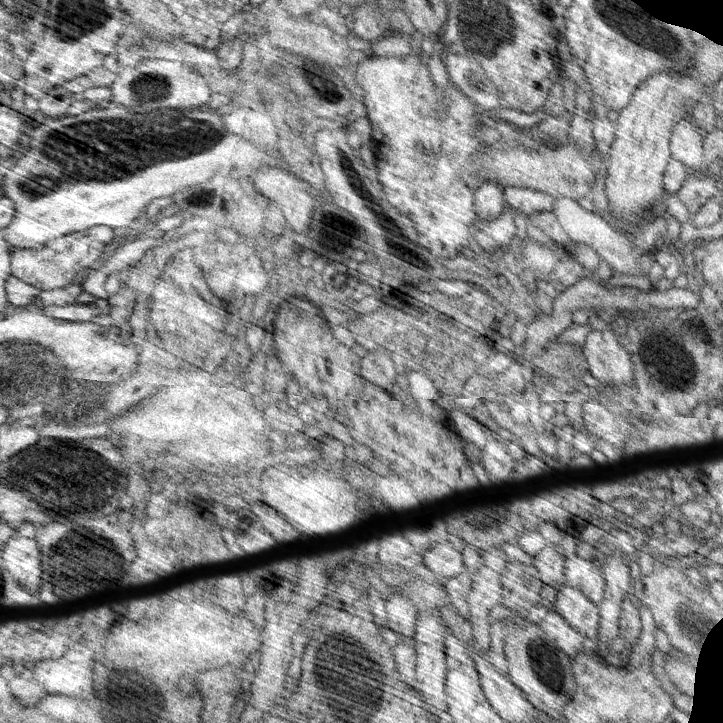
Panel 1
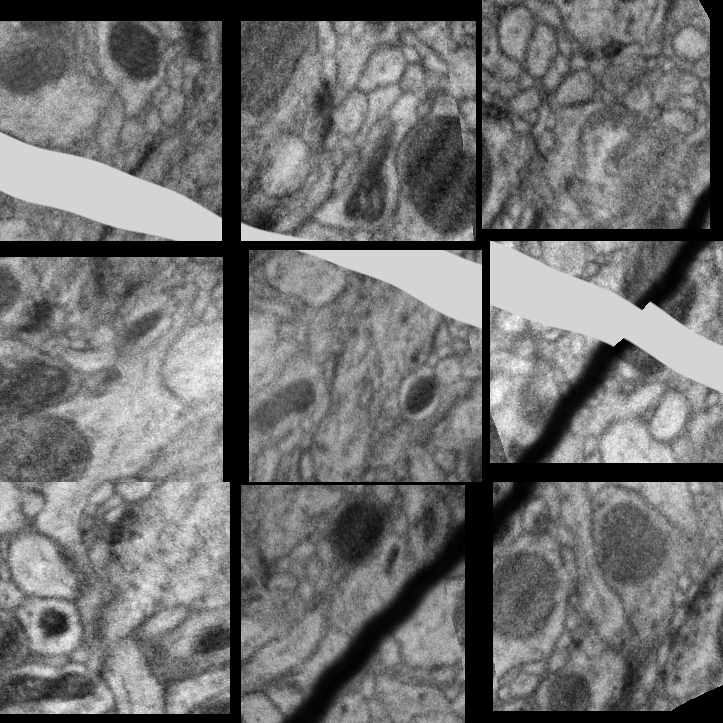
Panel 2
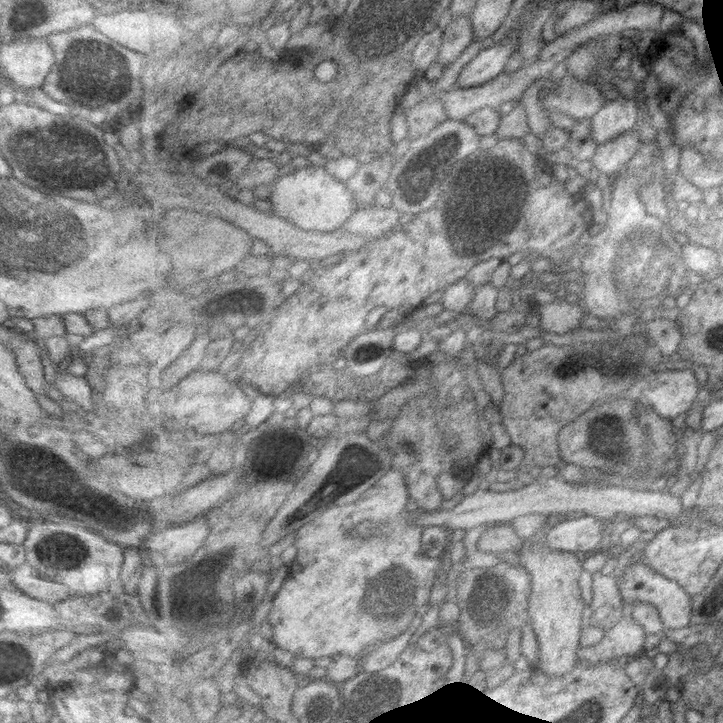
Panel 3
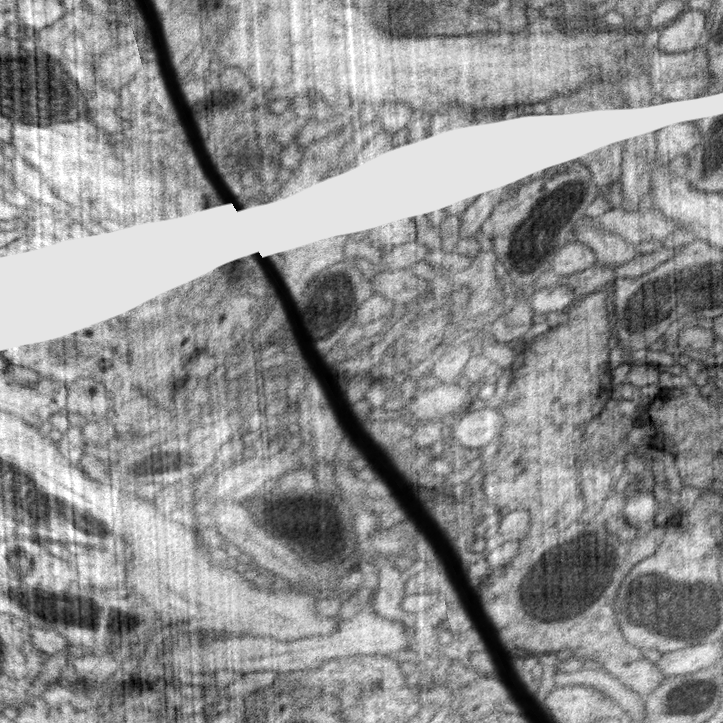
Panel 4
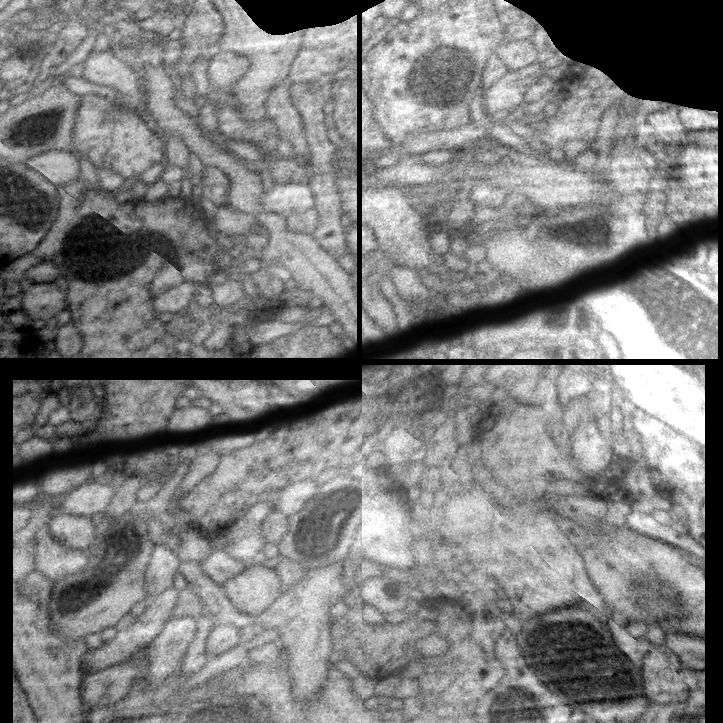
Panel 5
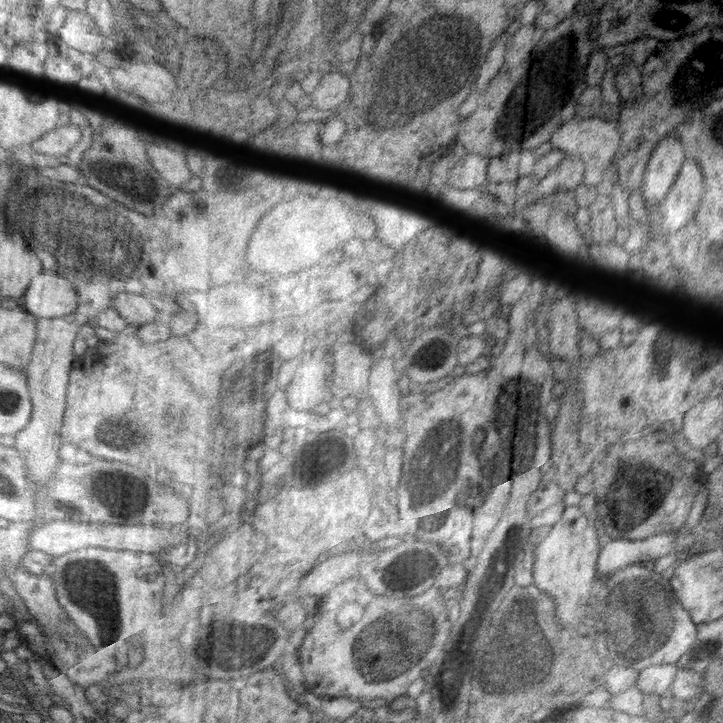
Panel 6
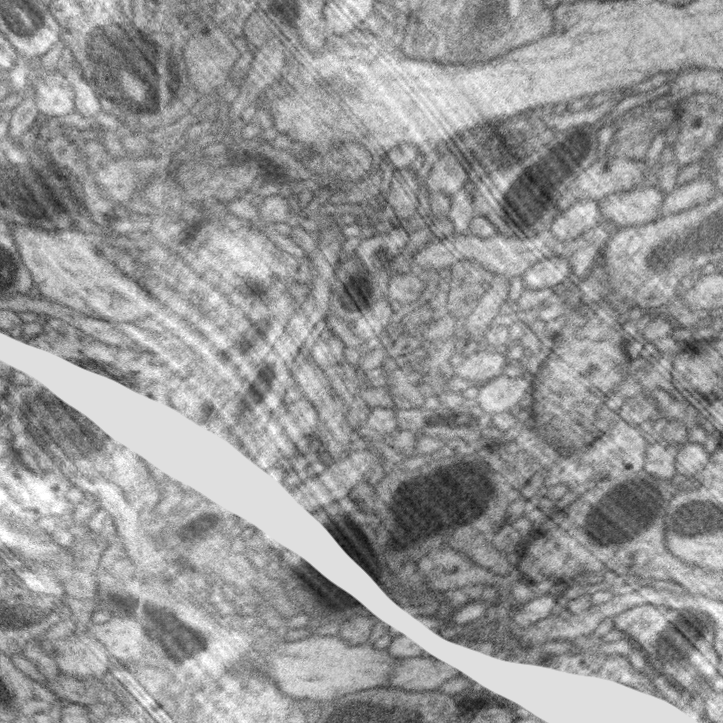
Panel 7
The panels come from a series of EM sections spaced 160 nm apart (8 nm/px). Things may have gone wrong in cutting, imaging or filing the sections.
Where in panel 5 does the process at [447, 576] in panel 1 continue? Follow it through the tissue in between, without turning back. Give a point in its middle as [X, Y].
[219, 565]

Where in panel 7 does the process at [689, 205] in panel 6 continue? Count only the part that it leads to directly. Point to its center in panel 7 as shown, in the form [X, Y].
[553, 273]

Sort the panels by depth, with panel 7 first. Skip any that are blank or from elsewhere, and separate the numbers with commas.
7, 4, 5, 1, 3, 2, 6

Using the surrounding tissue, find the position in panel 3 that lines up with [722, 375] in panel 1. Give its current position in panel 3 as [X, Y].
[684, 463]

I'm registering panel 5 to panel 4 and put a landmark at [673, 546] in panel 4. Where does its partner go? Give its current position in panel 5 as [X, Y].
[9, 255]

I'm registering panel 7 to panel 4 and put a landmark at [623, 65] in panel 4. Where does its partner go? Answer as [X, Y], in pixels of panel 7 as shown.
[632, 33]

